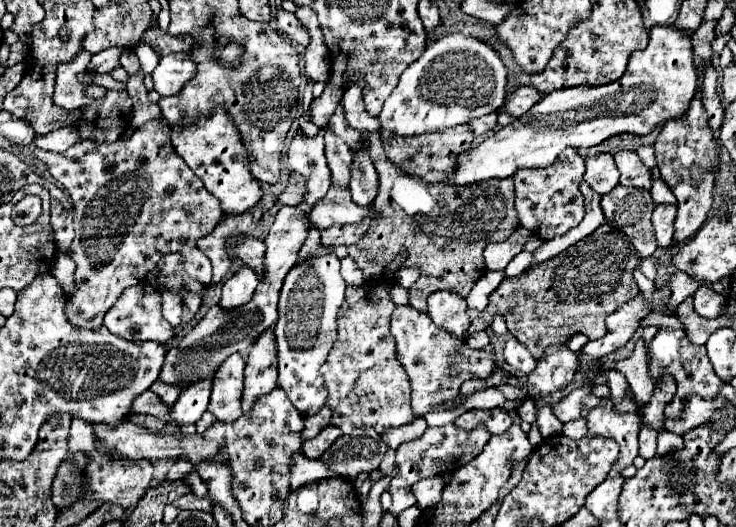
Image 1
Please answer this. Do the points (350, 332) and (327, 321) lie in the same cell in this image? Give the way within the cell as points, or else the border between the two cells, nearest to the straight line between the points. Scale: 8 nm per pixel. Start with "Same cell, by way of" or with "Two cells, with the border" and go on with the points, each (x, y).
Two cells, with the border (326, 406), (328, 389), (325, 378), (320, 370), (323, 363), (327, 360), (331, 347), (333, 347), (337, 340), (339, 312), (345, 298), (346, 284)

